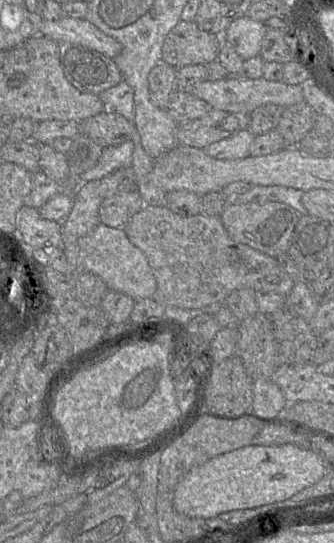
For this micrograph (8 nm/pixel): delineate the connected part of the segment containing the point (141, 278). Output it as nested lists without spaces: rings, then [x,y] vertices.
[[[98,224],[93,232],[82,240],[82,269],[99,276],[114,290],[133,300],[153,298],[157,283],[144,253],[128,239],[124,228],[111,228]]]

